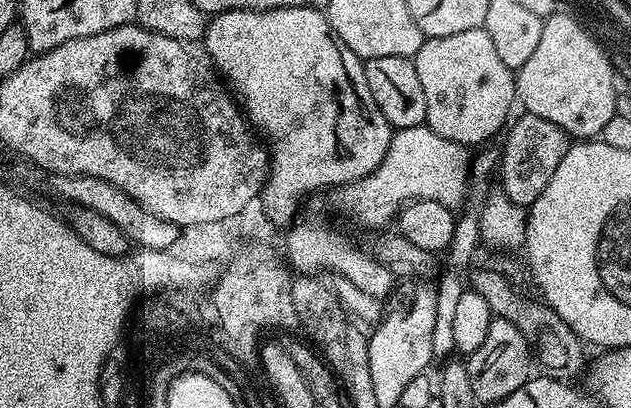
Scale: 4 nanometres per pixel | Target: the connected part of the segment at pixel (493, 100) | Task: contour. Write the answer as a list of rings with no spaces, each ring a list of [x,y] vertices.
[[[482,27],[465,29],[465,33],[453,33],[449,37],[424,38],[421,49],[413,58],[417,78],[421,81],[421,90],[425,92],[425,113],[427,114],[425,125],[433,133],[445,137],[445,141],[453,141],[471,149],[474,148],[474,143],[490,144],[487,142],[499,130],[500,134],[508,126],[512,118],[511,106],[516,106],[517,103],[516,72],[509,65],[505,65],[505,61],[501,61],[501,56],[497,54],[489,33]]]

